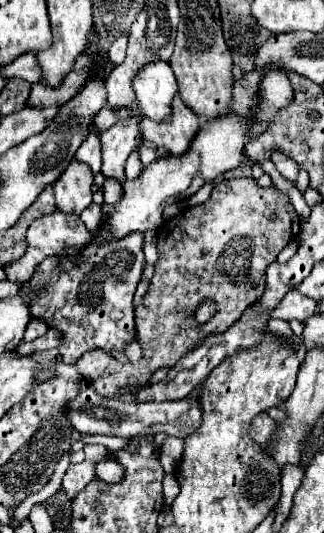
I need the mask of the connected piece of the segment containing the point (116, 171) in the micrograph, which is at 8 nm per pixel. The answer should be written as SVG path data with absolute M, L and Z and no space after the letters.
M127 117L121 119L117 125L109 127L105 133L101 133L101 145L103 145L101 173L105 177L117 177L119 181L123 181L123 167L127 157L139 143L143 143L139 123L141 117Z

